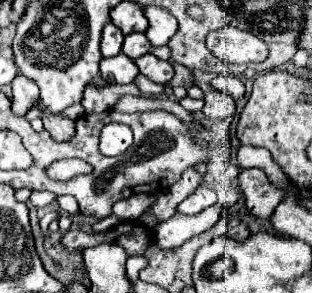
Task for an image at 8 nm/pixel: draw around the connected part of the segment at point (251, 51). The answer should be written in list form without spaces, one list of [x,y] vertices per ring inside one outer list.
[[[233,25],[211,31],[207,35],[207,47],[221,61],[229,61],[229,63],[247,63],[247,61],[267,59],[267,43],[255,37],[253,33],[235,29]]]

